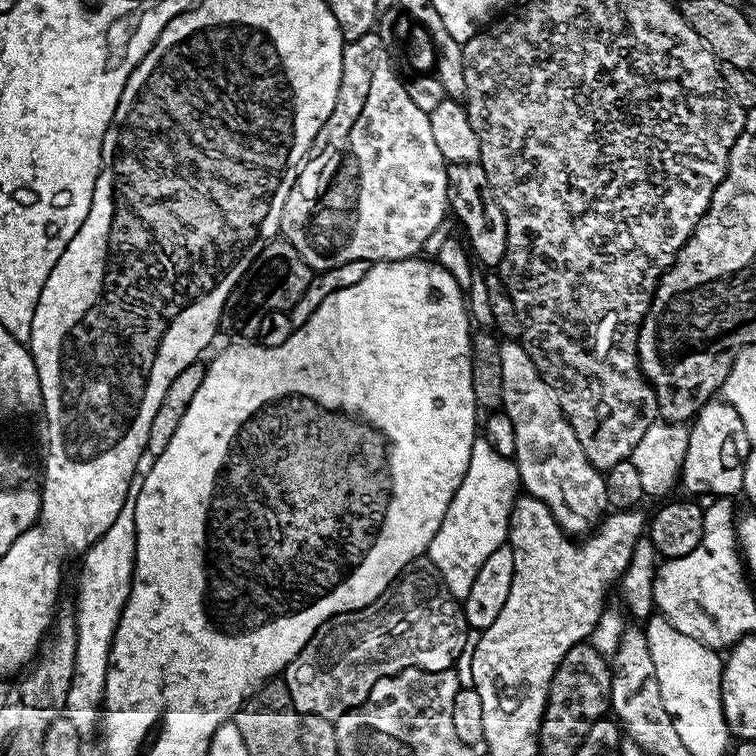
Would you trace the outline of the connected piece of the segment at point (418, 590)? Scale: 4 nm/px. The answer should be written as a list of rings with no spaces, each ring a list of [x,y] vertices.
[[[427,567],[405,570],[399,578],[374,602],[353,612],[343,612],[330,617],[306,642],[301,650],[282,673],[282,679],[290,690],[290,698],[296,711],[309,716],[318,714],[318,718],[335,721],[350,708],[356,708],[366,702],[368,691],[387,676],[397,676],[407,668],[421,668],[427,672],[446,670],[455,665],[455,660],[465,652],[470,644],[470,629],[464,620],[461,601],[456,600],[450,590],[440,580],[440,573]]]

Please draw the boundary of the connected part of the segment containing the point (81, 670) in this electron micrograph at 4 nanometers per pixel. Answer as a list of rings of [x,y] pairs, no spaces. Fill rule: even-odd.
[[[126,506],[114,526],[110,526],[110,530],[106,530],[106,534],[102,534],[102,538],[98,538],[98,542],[94,542],[94,546],[90,546],[79,561],[80,581],[76,584],[76,600],[74,599],[78,646],[74,658],[74,678],[70,682],[70,694],[66,694],[62,712],[70,718],[81,738],[88,738],[91,732],[93,735],[100,723],[109,646],[132,589],[135,561],[134,510],[131,506]]]

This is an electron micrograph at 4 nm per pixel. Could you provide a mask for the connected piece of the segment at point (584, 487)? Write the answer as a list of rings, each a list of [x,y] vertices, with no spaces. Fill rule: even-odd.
[[[508,338],[500,345],[502,354],[502,411],[514,422],[514,438],[516,439],[515,461],[523,491],[529,496],[538,498],[554,514],[558,526],[573,538],[584,538],[589,535],[604,519],[609,511],[606,498],[605,473],[599,472],[586,458],[582,450],[582,442],[578,442],[578,434],[570,426],[562,406],[558,402],[558,394],[550,390],[550,386],[538,374],[538,366],[526,354],[523,343],[516,338]]]

